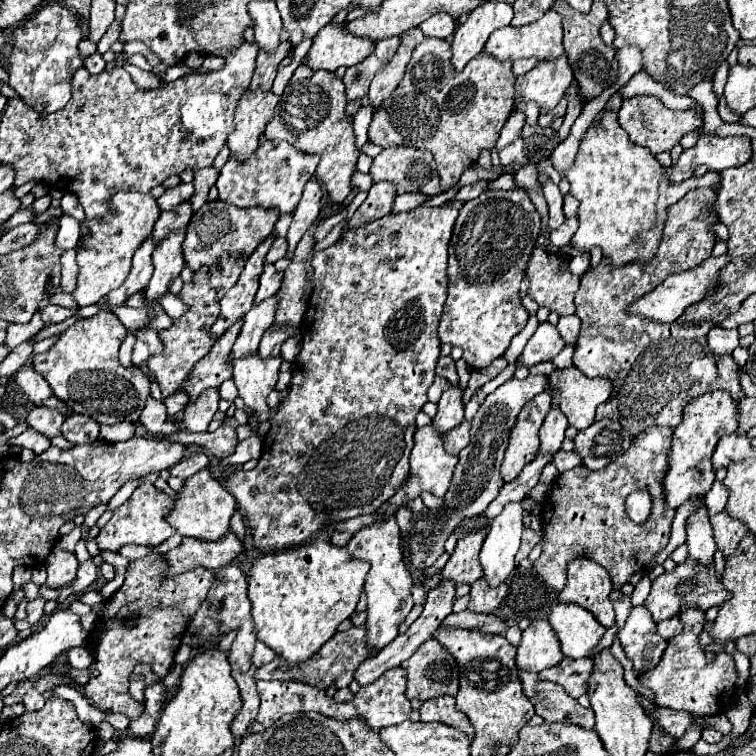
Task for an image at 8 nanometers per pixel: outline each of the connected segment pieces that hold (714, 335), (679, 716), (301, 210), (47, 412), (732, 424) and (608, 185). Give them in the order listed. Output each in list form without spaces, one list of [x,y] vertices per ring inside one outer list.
[[[714,326],[708,334],[708,344],[714,354],[732,354],[732,350],[738,346],[738,328],[726,330]]]
[[[660,706],[654,708],[652,718],[656,720],[656,724],[660,724],[660,728],[664,728],[674,738],[682,738],[686,728],[696,722],[696,718],[690,712],[676,712],[676,710],[660,708]]]
[[[308,180],[308,184],[304,186],[304,194],[300,198],[300,204],[296,206],[294,210],[294,218],[292,218],[292,224],[290,224],[290,230],[288,230],[288,258],[292,258],[292,252],[296,250],[296,244],[300,242],[300,238],[304,236],[304,232],[310,228],[310,224],[318,218],[320,214],[320,208],[322,208],[322,188],[320,188],[320,182],[318,180]]]
[[[38,406],[28,414],[26,422],[30,428],[44,434],[46,438],[54,438],[54,436],[60,436],[60,426],[64,422],[64,414],[56,408]]]
[[[714,390],[704,396],[698,396],[684,408],[684,418],[674,430],[672,450],[670,450],[670,468],[664,478],[666,504],[670,508],[678,508],[688,498],[706,494],[710,490],[716,474],[710,458],[722,434],[736,432],[736,408],[738,408],[738,400],[734,400],[730,392],[724,392],[724,390]]]
[[[606,112],[598,124],[588,128],[582,136],[574,164],[564,176],[555,172],[549,158],[539,163],[538,173],[547,175],[554,183],[561,178],[570,182],[570,194],[580,200],[580,228],[572,236],[570,244],[576,244],[584,252],[600,246],[602,252],[612,258],[612,266],[652,260],[660,244],[666,208],[678,202],[688,190],[710,188],[720,182],[720,172],[708,170],[702,178],[688,178],[680,184],[668,184],[668,180],[664,180],[662,166],[648,152],[648,148],[630,142],[628,134],[618,124],[616,112]]]

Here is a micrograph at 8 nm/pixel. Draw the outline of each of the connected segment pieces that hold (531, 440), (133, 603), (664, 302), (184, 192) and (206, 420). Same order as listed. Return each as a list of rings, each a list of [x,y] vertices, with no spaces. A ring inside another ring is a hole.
[[[542,392],[534,396],[520,412],[516,426],[510,434],[510,444],[506,450],[506,458],[502,462],[502,480],[512,482],[522,472],[522,468],[536,456],[538,452],[538,428],[544,422],[544,416],[550,410],[550,396]]]
[[[148,554],[146,558],[140,560],[132,560],[126,580],[122,584],[122,588],[104,604],[106,610],[106,624],[100,624],[98,630],[94,634],[90,634],[90,646],[92,646],[92,654],[96,658],[96,662],[92,664],[94,670],[98,670],[100,674],[96,678],[92,678],[86,686],[84,686],[84,694],[86,698],[98,706],[102,712],[122,712],[126,714],[130,720],[136,720],[142,712],[144,712],[144,702],[138,702],[130,696],[128,692],[128,678],[134,670],[136,664],[144,662],[152,666],[152,672],[158,676],[164,676],[170,672],[172,664],[174,664],[174,654],[182,642],[182,634],[184,628],[188,624],[188,620],[194,616],[196,608],[204,602],[210,584],[214,580],[214,572],[206,570],[206,568],[194,568],[190,572],[184,572],[176,578],[168,576],[168,564],[160,558],[160,554]],[[130,614],[136,614],[136,624],[134,628],[126,628],[126,618]]]
[[[724,254],[724,256],[710,256],[708,260],[704,260],[704,264],[696,266],[696,268],[690,268],[690,270],[684,270],[680,274],[672,274],[668,276],[656,290],[652,290],[648,296],[642,296],[636,304],[630,304],[628,310],[630,312],[636,312],[640,316],[646,316],[650,320],[658,320],[658,322],[674,322],[678,320],[686,308],[690,308],[692,304],[698,304],[702,302],[704,298],[708,298],[708,294],[718,286],[720,282],[720,270],[730,262],[730,256]]]
[[[180,182],[178,186],[168,188],[160,198],[156,198],[156,202],[158,202],[158,206],[160,206],[162,210],[172,210],[172,208],[176,208],[180,202],[188,200],[192,194],[194,194],[194,184],[192,184],[192,182],[190,182],[190,184]]]
[[[208,388],[204,390],[194,402],[190,402],[184,408],[184,416],[182,416],[182,428],[186,432],[204,432],[208,428],[208,424],[212,422],[212,416],[218,410],[218,388]]]

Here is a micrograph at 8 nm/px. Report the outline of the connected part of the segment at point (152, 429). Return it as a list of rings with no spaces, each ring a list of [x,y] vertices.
[[[148,398],[144,410],[142,410],[142,416],[140,416],[140,424],[146,428],[146,432],[150,434],[172,434],[172,432],[178,432],[178,428],[174,424],[170,424],[166,420],[166,406],[162,402],[156,402],[154,398]]]

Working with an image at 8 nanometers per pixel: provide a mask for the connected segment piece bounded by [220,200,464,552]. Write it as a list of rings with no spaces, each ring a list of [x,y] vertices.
[[[462,200],[446,202],[438,208],[420,206],[410,212],[392,212],[376,222],[368,222],[360,228],[346,230],[338,238],[338,242],[326,250],[318,250],[312,258],[314,268],[314,290],[308,298],[308,310],[304,314],[302,322],[302,352],[292,362],[292,380],[290,380],[290,396],[286,402],[280,404],[278,414],[272,420],[270,432],[264,436],[264,448],[262,456],[254,470],[242,472],[236,470],[228,478],[220,478],[220,484],[238,500],[238,506],[242,512],[246,512],[250,528],[254,530],[254,546],[260,552],[274,552],[284,550],[296,544],[302,544],[304,540],[312,538],[318,530],[322,530],[328,522],[342,522],[348,518],[364,516],[376,512],[386,500],[390,500],[396,490],[404,484],[408,478],[408,456],[412,450],[412,436],[416,430],[416,414],[422,410],[422,406],[428,402],[428,388],[436,376],[434,362],[440,356],[440,340],[436,336],[438,320],[442,314],[442,306],[446,300],[446,288],[448,288],[448,242],[452,236],[452,228],[456,222],[456,216],[460,208],[464,206]]]

